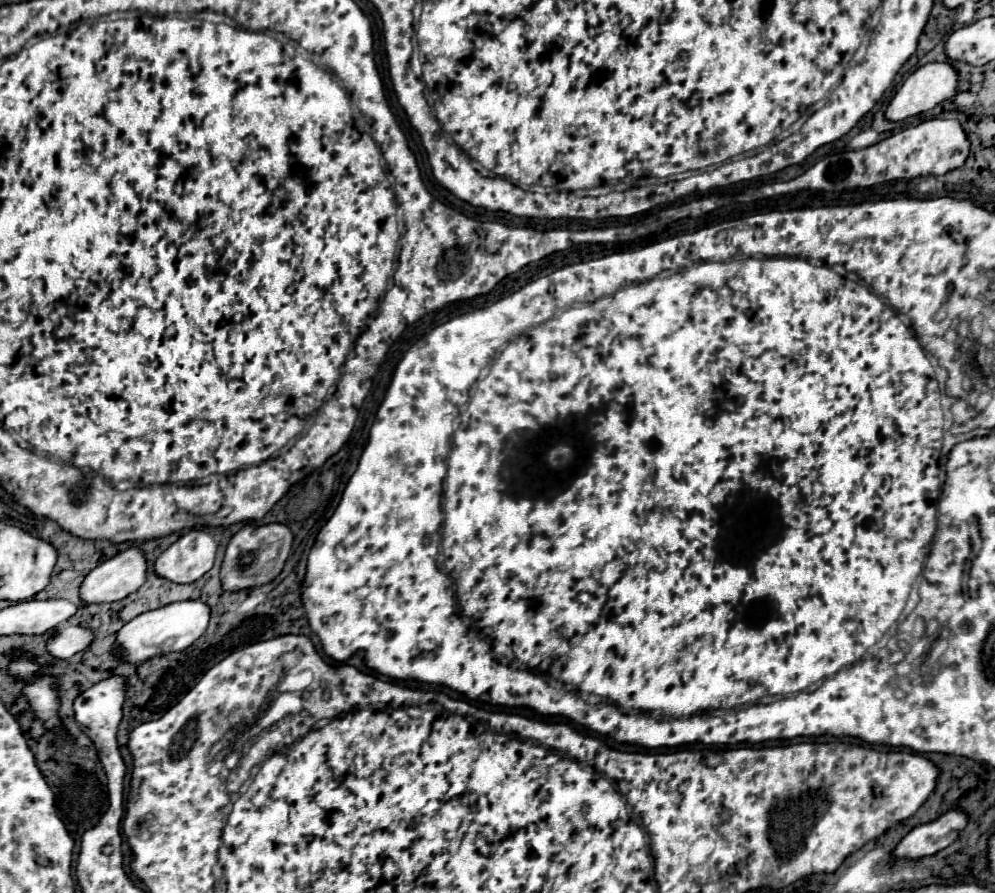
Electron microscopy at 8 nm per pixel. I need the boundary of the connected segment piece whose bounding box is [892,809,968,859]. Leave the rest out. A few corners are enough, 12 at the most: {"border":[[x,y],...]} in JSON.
{"border":[[952,809],[914,827],[894,859],[930,857],[958,839],[968,817]]}

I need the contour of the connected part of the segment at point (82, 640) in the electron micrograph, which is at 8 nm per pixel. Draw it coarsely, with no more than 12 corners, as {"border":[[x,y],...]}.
{"border":[[66,625],[48,639],[46,649],[70,659],[94,639],[90,629]]}

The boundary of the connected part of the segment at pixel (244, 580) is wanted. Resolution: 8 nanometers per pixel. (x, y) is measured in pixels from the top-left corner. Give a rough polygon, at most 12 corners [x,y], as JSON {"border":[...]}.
{"border":[[282,523],[242,527],[220,567],[222,589],[280,575],[292,533]]}

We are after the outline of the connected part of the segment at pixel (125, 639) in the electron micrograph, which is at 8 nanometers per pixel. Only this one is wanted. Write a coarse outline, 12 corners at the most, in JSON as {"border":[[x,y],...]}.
{"border":[[202,601],[170,603],[128,621],[116,655],[132,665],[180,653],[208,627]]}

